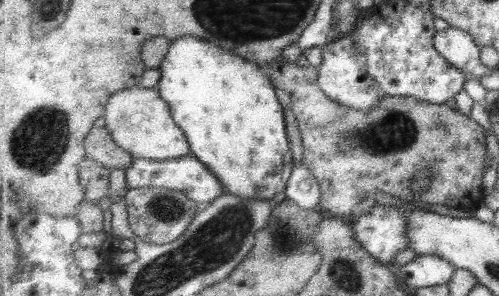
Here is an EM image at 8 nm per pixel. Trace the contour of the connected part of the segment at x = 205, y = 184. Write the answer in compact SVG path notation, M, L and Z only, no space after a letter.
M193 154L176 160L136 159L132 167L127 170L127 182L130 189L153 187L186 193L192 201L198 204L211 204L224 195L223 185L219 182L219 178Z

